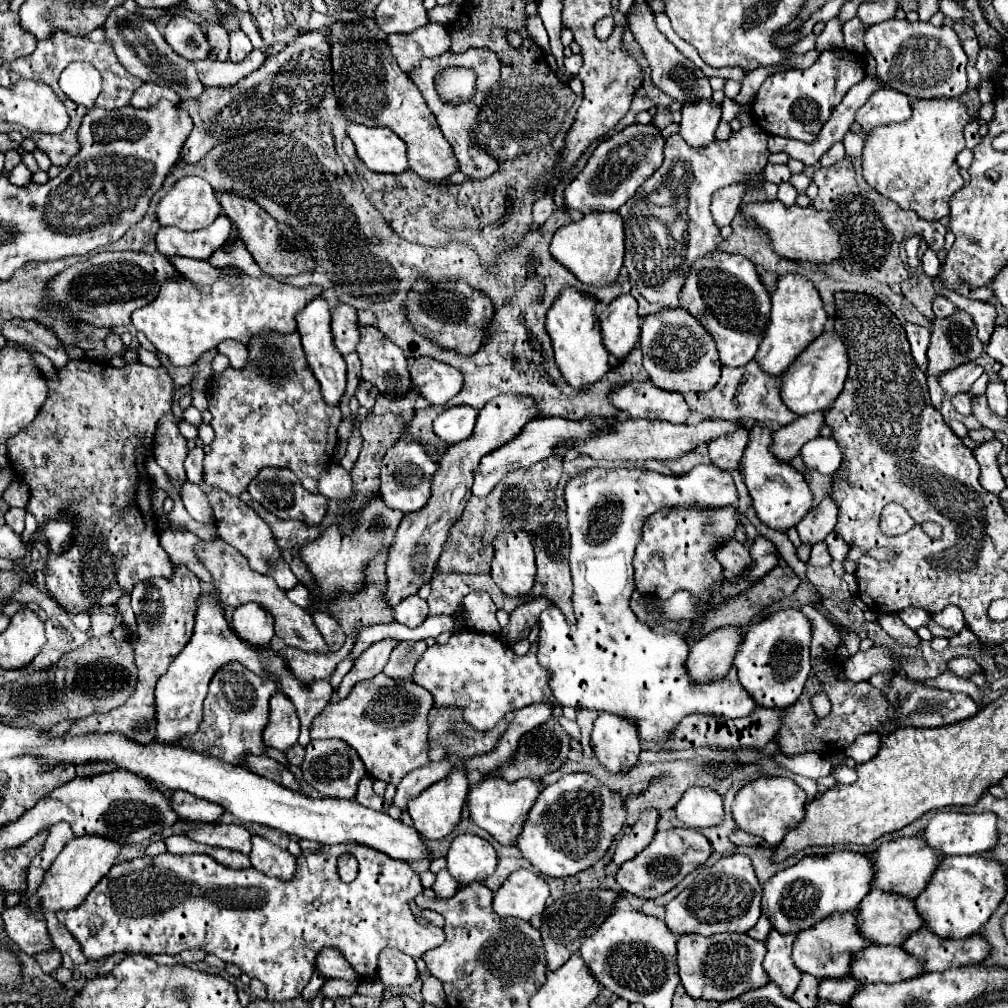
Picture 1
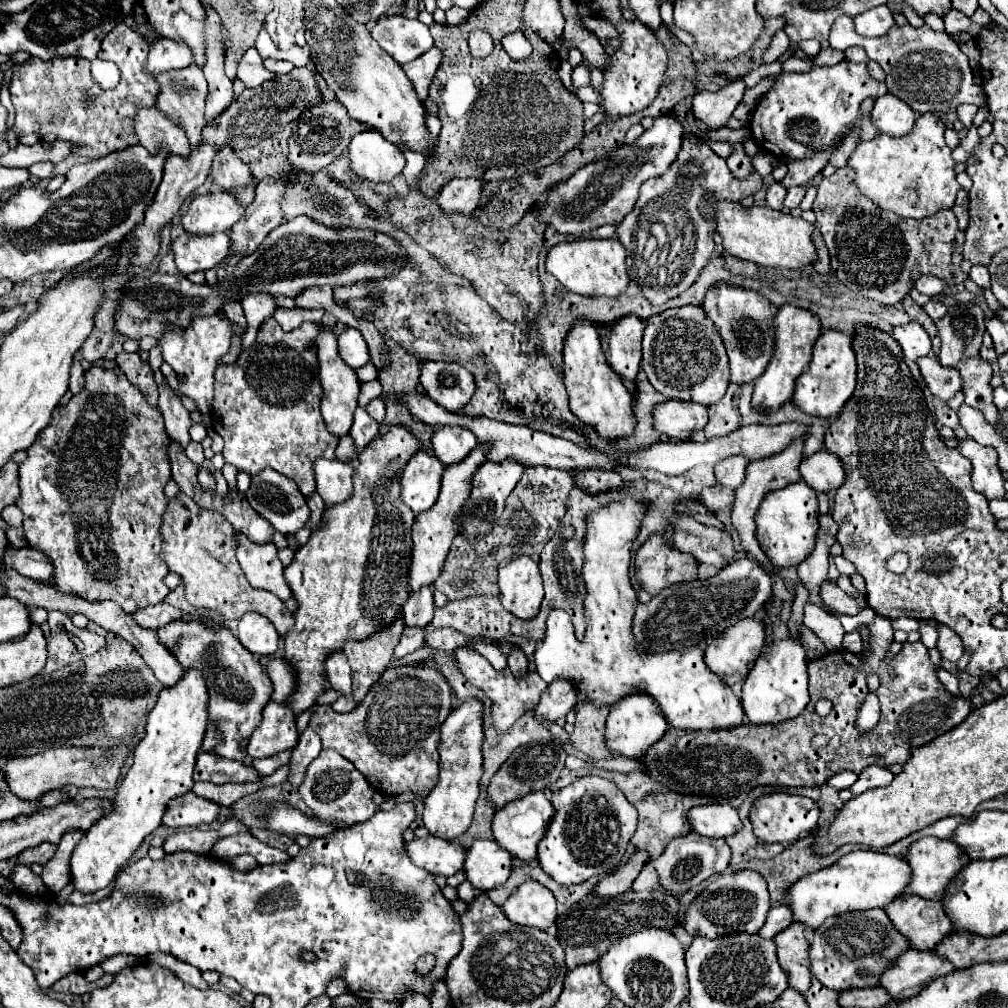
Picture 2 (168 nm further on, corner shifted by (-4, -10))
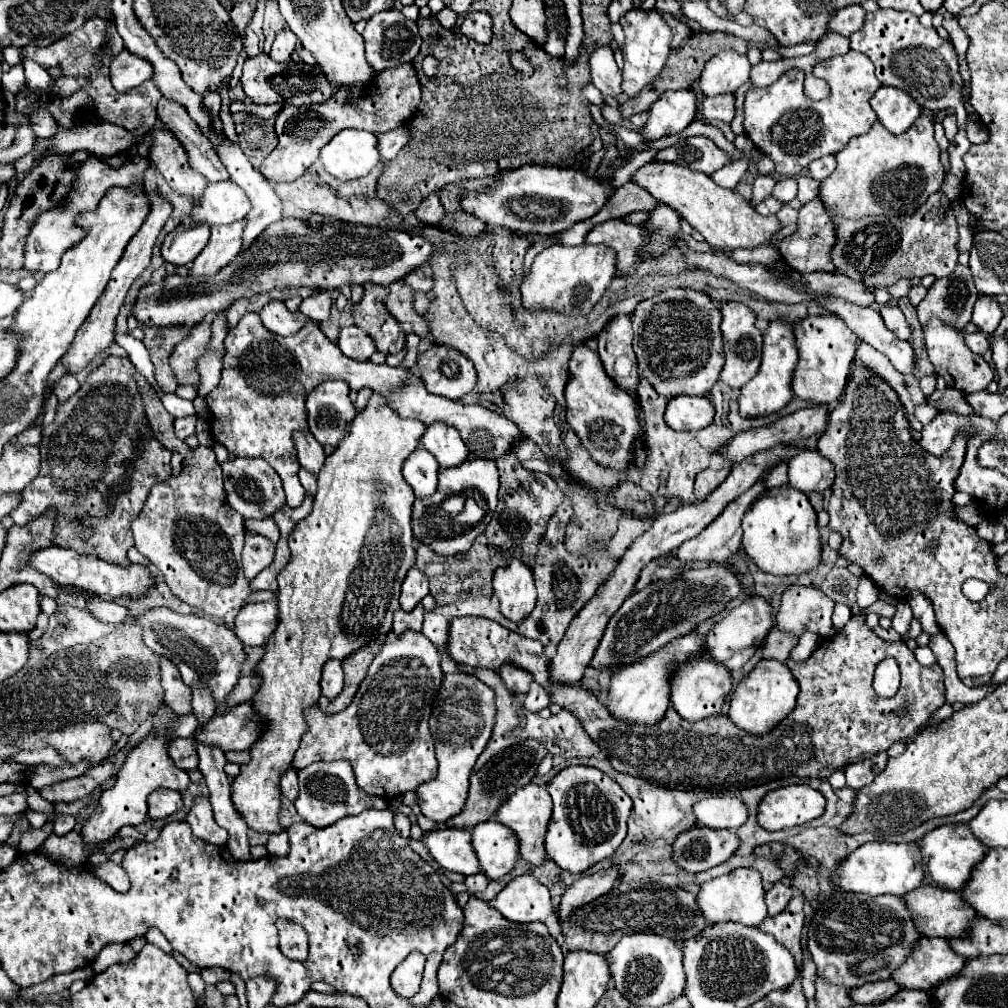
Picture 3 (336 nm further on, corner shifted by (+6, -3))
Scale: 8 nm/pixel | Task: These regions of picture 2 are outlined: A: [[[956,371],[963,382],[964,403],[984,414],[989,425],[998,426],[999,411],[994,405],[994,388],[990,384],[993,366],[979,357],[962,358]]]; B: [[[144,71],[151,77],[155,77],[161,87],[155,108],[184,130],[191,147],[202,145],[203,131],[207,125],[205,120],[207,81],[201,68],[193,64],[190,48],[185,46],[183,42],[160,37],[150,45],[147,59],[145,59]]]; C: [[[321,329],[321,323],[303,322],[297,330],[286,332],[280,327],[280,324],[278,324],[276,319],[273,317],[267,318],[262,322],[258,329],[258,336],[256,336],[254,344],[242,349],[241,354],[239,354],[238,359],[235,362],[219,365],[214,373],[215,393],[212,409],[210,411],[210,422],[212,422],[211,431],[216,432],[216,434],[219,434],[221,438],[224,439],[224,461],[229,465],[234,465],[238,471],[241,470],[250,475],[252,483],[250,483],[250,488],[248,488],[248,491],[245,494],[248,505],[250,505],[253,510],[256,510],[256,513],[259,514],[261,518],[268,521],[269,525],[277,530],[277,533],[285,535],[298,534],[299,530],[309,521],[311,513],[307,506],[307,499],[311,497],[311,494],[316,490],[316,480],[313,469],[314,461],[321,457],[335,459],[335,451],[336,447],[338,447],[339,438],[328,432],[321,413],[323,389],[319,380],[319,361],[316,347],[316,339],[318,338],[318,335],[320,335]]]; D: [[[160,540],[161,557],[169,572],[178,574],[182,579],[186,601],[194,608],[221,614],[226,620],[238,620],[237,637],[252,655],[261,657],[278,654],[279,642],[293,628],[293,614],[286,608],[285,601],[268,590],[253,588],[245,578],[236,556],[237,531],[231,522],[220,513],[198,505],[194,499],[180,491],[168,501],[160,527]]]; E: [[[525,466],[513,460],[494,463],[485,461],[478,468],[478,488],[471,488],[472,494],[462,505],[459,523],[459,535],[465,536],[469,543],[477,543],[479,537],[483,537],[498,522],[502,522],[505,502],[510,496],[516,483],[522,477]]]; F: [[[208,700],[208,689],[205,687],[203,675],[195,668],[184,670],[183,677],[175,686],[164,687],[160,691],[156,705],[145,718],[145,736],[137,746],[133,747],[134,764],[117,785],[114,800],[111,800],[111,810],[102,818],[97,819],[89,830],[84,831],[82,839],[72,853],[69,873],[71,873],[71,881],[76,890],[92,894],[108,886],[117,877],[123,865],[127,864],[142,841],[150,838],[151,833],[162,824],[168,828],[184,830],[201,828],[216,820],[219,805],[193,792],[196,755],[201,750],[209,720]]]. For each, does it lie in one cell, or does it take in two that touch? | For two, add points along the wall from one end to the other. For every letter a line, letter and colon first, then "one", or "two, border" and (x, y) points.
A: one
B: two, border (192, 63), (183, 68), (164, 71), (155, 77)
C: two, border (251, 477), (262, 469), (271, 467), (289, 478), (307, 498)
D: two, border (239, 621), (248, 611), (255, 611), (264, 615), (273, 624), (281, 638)
E: one
F: two, border (192, 791), (173, 797), (165, 805), (161, 817), (162, 823)

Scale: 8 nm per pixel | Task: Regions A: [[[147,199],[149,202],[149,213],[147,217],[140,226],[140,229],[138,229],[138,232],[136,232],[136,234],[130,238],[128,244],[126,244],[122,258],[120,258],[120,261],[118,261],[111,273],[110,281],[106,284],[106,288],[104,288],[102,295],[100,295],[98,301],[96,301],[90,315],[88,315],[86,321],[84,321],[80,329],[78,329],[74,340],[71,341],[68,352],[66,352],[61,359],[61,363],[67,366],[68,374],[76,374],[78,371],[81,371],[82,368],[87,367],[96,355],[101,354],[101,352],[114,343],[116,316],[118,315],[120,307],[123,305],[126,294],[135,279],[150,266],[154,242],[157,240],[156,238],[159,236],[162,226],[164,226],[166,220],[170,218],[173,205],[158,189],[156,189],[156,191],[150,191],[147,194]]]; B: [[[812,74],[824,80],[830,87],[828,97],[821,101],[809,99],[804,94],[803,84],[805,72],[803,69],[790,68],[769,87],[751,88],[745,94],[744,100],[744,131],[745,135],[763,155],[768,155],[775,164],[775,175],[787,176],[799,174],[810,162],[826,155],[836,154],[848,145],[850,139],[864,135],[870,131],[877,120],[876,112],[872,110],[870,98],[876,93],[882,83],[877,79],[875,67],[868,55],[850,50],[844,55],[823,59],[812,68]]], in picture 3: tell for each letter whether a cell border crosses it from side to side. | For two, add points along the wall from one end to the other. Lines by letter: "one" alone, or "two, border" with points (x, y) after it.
A: one
B: one

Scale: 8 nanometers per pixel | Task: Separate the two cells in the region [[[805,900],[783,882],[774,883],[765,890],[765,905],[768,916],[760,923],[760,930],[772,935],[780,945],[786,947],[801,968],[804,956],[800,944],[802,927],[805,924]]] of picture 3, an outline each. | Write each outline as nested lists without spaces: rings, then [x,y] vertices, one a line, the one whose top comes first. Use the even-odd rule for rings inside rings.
[[[783,882],[774,883],[770,889],[765,890],[765,905],[768,916],[778,916],[786,909],[792,897],[796,896],[795,890]]]
[[[796,895],[792,897],[786,905],[786,909],[778,916],[767,916],[760,923],[760,930],[772,935],[780,945],[786,947],[794,958],[797,968],[801,968],[804,962],[804,956],[800,944],[800,935],[802,927],[805,924],[805,900]]]

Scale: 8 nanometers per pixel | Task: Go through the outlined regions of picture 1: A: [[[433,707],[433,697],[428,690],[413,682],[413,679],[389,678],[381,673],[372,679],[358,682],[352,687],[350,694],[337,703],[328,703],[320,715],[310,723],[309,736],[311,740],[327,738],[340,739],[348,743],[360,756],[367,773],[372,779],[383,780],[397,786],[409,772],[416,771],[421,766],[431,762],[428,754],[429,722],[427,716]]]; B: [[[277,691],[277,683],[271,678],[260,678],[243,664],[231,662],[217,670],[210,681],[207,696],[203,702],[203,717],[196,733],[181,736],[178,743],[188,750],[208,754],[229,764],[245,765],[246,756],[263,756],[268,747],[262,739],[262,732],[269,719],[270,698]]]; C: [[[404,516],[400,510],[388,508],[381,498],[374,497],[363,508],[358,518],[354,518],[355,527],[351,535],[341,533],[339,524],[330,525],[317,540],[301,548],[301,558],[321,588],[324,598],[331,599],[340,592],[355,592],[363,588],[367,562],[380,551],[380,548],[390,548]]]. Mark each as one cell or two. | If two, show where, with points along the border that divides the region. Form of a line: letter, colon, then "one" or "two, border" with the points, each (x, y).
A: one
B: one
C: one

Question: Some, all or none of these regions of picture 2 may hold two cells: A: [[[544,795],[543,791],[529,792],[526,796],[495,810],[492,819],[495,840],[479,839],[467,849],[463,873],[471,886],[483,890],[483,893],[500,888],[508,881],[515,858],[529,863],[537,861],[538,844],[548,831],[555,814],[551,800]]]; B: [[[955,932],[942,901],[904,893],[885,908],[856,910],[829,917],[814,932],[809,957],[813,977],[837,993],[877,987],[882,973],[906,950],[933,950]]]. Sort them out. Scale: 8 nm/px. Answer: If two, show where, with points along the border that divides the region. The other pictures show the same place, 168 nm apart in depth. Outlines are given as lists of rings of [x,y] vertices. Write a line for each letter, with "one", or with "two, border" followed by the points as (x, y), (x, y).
A: two, border (494, 840), (505, 849), (515, 857)
B: two, border (884, 908), (888, 919), (908, 940), (911, 946)

